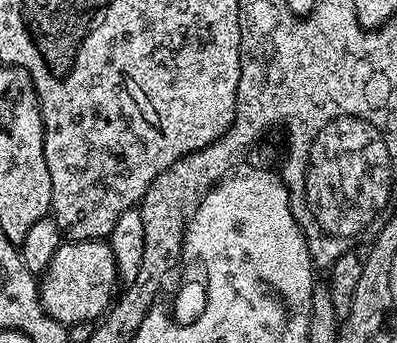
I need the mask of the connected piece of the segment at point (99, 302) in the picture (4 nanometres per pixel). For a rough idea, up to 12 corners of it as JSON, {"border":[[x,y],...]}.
{"border":[[107,240],[62,243],[38,281],[64,327],[105,316],[118,289]]}

